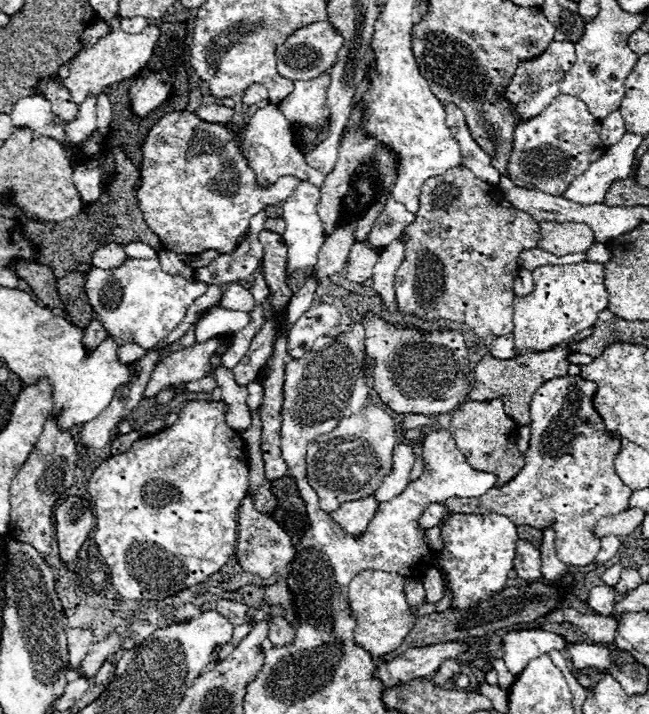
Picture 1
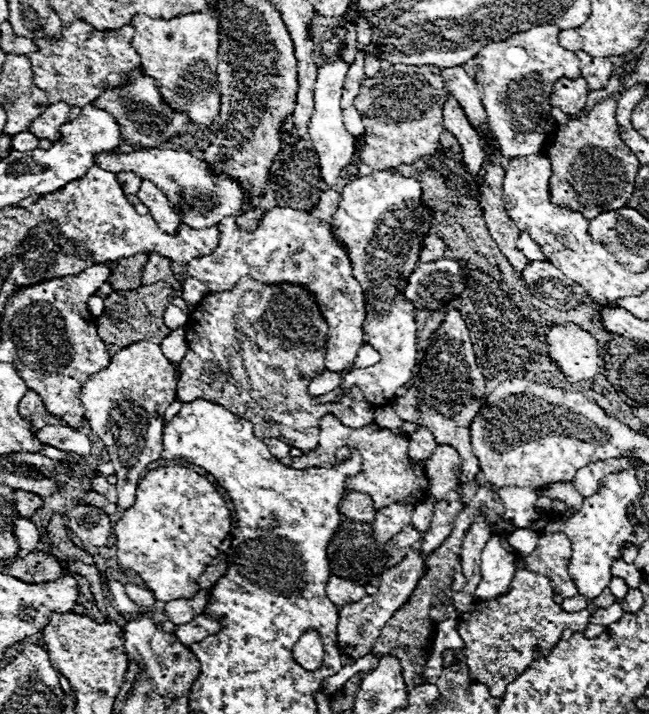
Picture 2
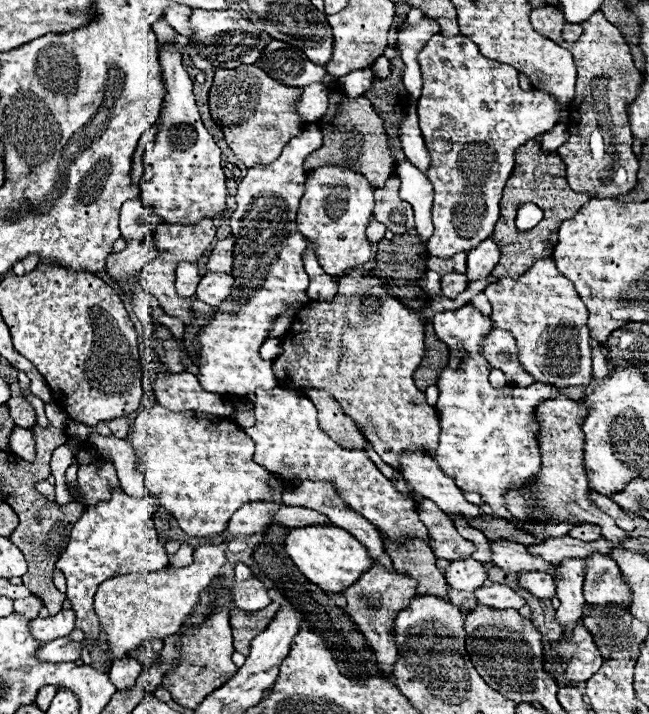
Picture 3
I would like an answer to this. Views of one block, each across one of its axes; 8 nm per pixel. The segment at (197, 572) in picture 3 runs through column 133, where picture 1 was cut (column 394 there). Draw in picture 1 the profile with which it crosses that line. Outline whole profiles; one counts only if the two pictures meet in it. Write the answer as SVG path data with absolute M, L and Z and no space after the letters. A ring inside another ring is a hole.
M378 570L360 572L358 576L354 576L354 580L348 586L348 600L350 600L350 610L356 614L356 624L358 624L354 628L354 640L356 644L364 646L374 660L398 648L416 622L416 618L410 614L406 604L404 576L398 574L378 572Z

